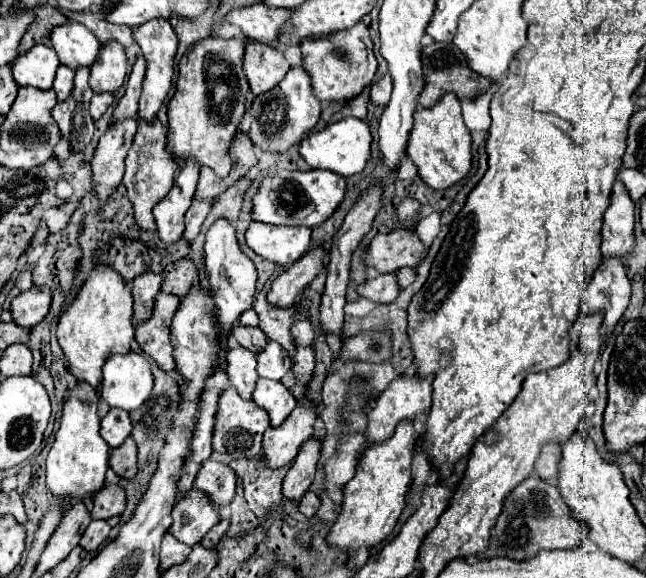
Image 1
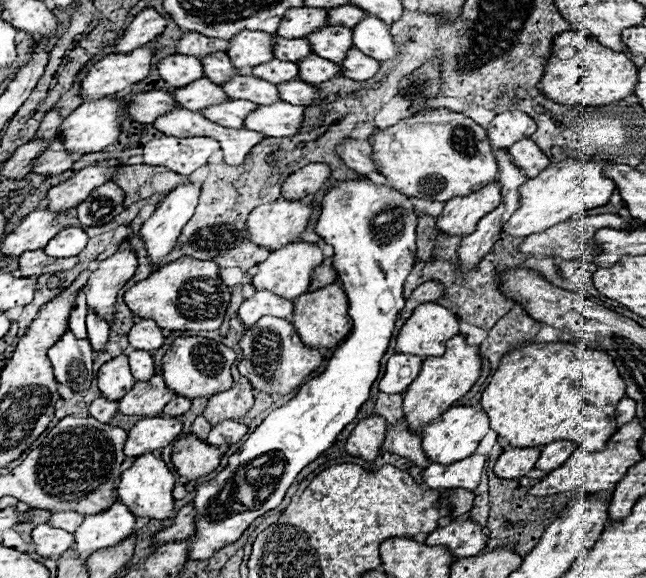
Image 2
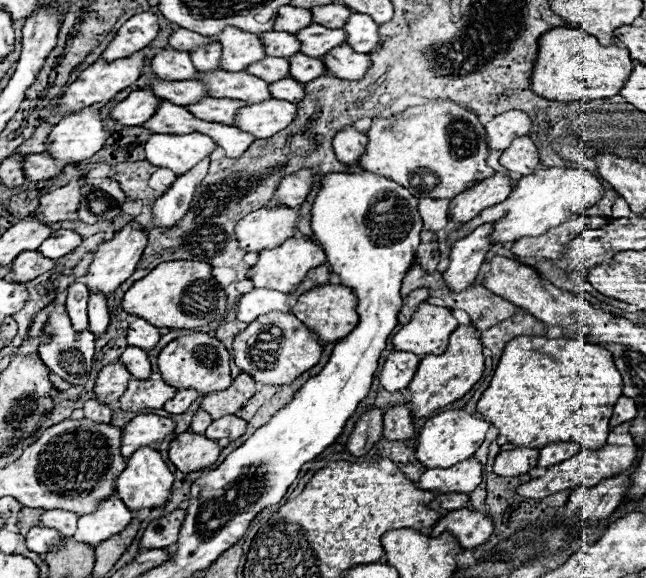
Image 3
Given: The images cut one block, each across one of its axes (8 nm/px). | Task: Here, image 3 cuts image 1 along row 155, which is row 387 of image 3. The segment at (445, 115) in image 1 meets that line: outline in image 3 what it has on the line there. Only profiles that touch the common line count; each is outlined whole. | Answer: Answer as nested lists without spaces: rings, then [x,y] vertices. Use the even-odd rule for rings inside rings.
[[[458,326],[448,342],[448,348],[444,354],[426,354],[420,362],[420,368],[412,382],[408,384],[408,390],[412,392],[410,404],[412,404],[412,414],[416,418],[428,418],[432,412],[444,408],[446,404],[456,402],[462,398],[480,378],[484,372],[484,354],[482,354],[482,344],[474,336],[476,330],[474,326]]]

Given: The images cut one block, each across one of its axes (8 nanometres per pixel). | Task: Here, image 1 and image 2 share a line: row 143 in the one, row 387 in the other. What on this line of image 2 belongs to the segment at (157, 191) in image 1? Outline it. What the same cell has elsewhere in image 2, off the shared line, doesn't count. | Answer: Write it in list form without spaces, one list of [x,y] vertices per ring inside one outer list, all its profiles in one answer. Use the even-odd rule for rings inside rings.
[[[154,376],[148,382],[136,382],[134,388],[118,400],[120,412],[128,416],[144,416],[144,418],[156,418],[162,414],[164,406],[174,398],[176,394],[166,388],[162,376]]]

